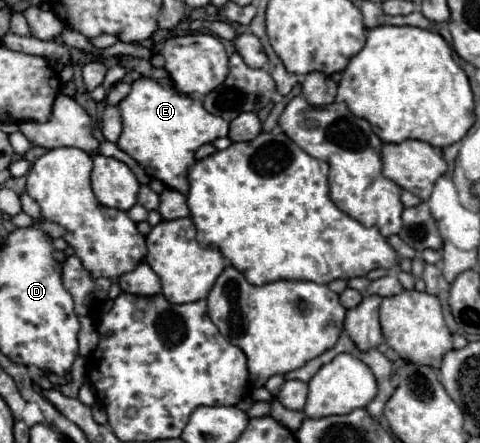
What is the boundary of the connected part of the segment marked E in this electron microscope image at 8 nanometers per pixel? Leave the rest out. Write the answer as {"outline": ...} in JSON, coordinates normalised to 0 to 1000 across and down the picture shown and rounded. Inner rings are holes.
{"outline":[[[290,176],[273,190],[273,208],[248,230],[256,298],[244,330],[265,343],[310,402],[335,406],[348,424],[390,438],[390,379],[406,366],[415,330],[473,307],[477,275],[460,262],[440,262],[415,221],[373,212],[360,199],[340,199],[315,176]]]}

